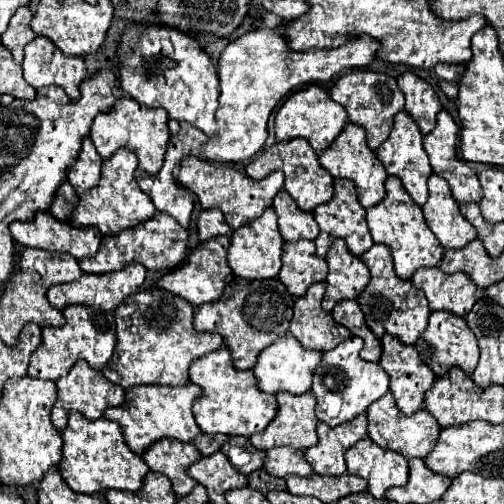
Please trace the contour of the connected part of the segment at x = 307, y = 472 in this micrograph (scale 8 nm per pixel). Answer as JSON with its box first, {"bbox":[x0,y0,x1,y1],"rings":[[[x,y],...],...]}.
{"bbox":[263,446,313,478],"rings":[[[277,446],[269,448],[265,456],[263,470],[267,470],[271,476],[285,478],[287,474],[299,474],[299,476],[311,476],[313,470],[303,458],[303,452],[291,446]]]}

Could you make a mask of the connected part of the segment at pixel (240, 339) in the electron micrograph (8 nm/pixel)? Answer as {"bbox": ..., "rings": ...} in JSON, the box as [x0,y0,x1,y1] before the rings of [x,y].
{"bbox":[195,278,293,370],"rings":[[[235,278],[223,290],[217,302],[209,302],[195,308],[195,330],[197,332],[217,332],[223,336],[223,344],[231,350],[231,358],[237,370],[249,370],[263,348],[285,336],[289,330],[289,320],[293,316],[293,302],[283,284],[277,278],[271,280],[243,280]]]}

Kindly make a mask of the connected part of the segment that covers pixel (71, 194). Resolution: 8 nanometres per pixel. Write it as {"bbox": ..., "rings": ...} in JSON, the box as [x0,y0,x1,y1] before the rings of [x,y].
{"bbox":[49,182,77,222],"rings":[[[63,182],[63,184],[57,188],[55,196],[53,196],[53,202],[51,202],[51,206],[49,206],[49,212],[51,212],[57,220],[67,222],[67,220],[69,220],[69,214],[75,210],[75,206],[77,206],[77,192],[75,192],[75,188],[71,188],[69,182]]]}

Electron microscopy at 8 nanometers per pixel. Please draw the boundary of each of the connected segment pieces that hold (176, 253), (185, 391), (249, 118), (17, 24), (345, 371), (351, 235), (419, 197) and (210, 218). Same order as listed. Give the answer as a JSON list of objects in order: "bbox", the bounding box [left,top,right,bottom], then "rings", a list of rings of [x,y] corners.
[{"bbox":[79,212,187,272],"rings":[[[155,212],[155,216],[145,220],[143,224],[127,228],[119,234],[105,236],[103,244],[99,246],[99,252],[95,254],[95,258],[91,256],[87,260],[79,260],[79,268],[95,268],[95,270],[115,272],[129,262],[139,262],[147,270],[167,272],[167,270],[177,268],[185,260],[185,256],[187,256],[187,230],[181,228],[175,222],[175,218],[171,218],[163,212]]]},{"bbox":[103,382,201,454],"rings":[[[191,382],[185,386],[135,386],[125,392],[125,402],[121,406],[107,408],[103,416],[115,420],[121,426],[125,444],[131,448],[131,452],[143,454],[159,438],[191,442],[197,434],[201,434],[191,414],[191,404],[199,394],[201,388]]]},{"bbox":[167,28,379,162],"rings":[[[265,28],[265,30],[247,32],[241,38],[237,38],[235,42],[231,42],[219,56],[217,76],[219,76],[221,96],[219,96],[219,108],[217,108],[217,114],[215,114],[215,120],[217,120],[217,126],[219,126],[217,134],[207,136],[194,126],[186,122],[180,122],[179,132],[176,135],[171,134],[171,140],[169,140],[167,148],[179,148],[179,152],[183,152],[183,156],[197,156],[197,158],[207,160],[207,162],[243,162],[243,160],[249,160],[263,148],[263,144],[267,140],[269,114],[285,94],[289,94],[291,90],[299,88],[299,86],[327,82],[335,74],[339,74],[341,70],[363,68],[363,66],[367,66],[375,60],[375,50],[377,48],[379,48],[379,44],[375,44],[375,40],[371,40],[369,36],[359,36],[359,38],[349,40],[347,46],[333,48],[333,50],[293,52],[293,50],[287,48],[287,42],[285,42],[285,38],[279,30]]]},{"bbox":[1,6,35,64],"rings":[[[25,6],[19,8],[13,14],[7,30],[1,34],[1,44],[11,50],[13,60],[17,64],[23,62],[23,48],[25,48],[25,44],[29,44],[35,38],[35,32],[29,26],[31,18],[33,18],[33,14],[29,12],[29,8],[25,8]]]},{"bbox":[311,336,389,426],"rings":[[[351,336],[341,342],[337,348],[323,352],[323,360],[319,368],[315,368],[315,380],[311,384],[311,392],[317,398],[315,414],[321,422],[329,426],[339,426],[343,422],[353,420],[357,414],[363,414],[375,400],[379,400],[389,390],[389,376],[377,362],[365,362],[359,358],[359,350],[363,348],[363,340]]]},{"bbox":[313,178,373,256],"rings":[[[339,178],[333,182],[333,188],[335,188],[335,194],[329,202],[317,206],[313,210],[313,218],[319,226],[319,236],[315,240],[317,244],[317,256],[325,256],[325,252],[329,250],[331,242],[335,238],[343,238],[347,248],[351,250],[353,256],[361,256],[365,254],[371,246],[373,246],[373,240],[371,240],[371,234],[369,234],[369,228],[367,228],[367,222],[365,222],[365,208],[361,208],[361,204],[357,202],[357,194],[355,194],[355,184],[351,180],[345,180],[345,178]]]},{"bbox":[375,112,431,206],"rings":[[[399,112],[395,116],[395,126],[393,126],[389,138],[385,140],[383,146],[379,146],[379,150],[375,154],[377,154],[379,162],[385,166],[387,174],[397,176],[403,182],[403,188],[407,190],[407,194],[411,194],[413,202],[423,206],[429,198],[427,178],[431,176],[431,164],[429,164],[427,154],[423,150],[423,134],[421,134],[419,126],[415,124],[415,120],[407,112]]]},{"bbox":[197,208,231,242],"rings":[[[219,208],[203,210],[197,218],[197,236],[201,242],[213,238],[213,236],[231,236],[231,228],[227,226],[223,212]]]}]

